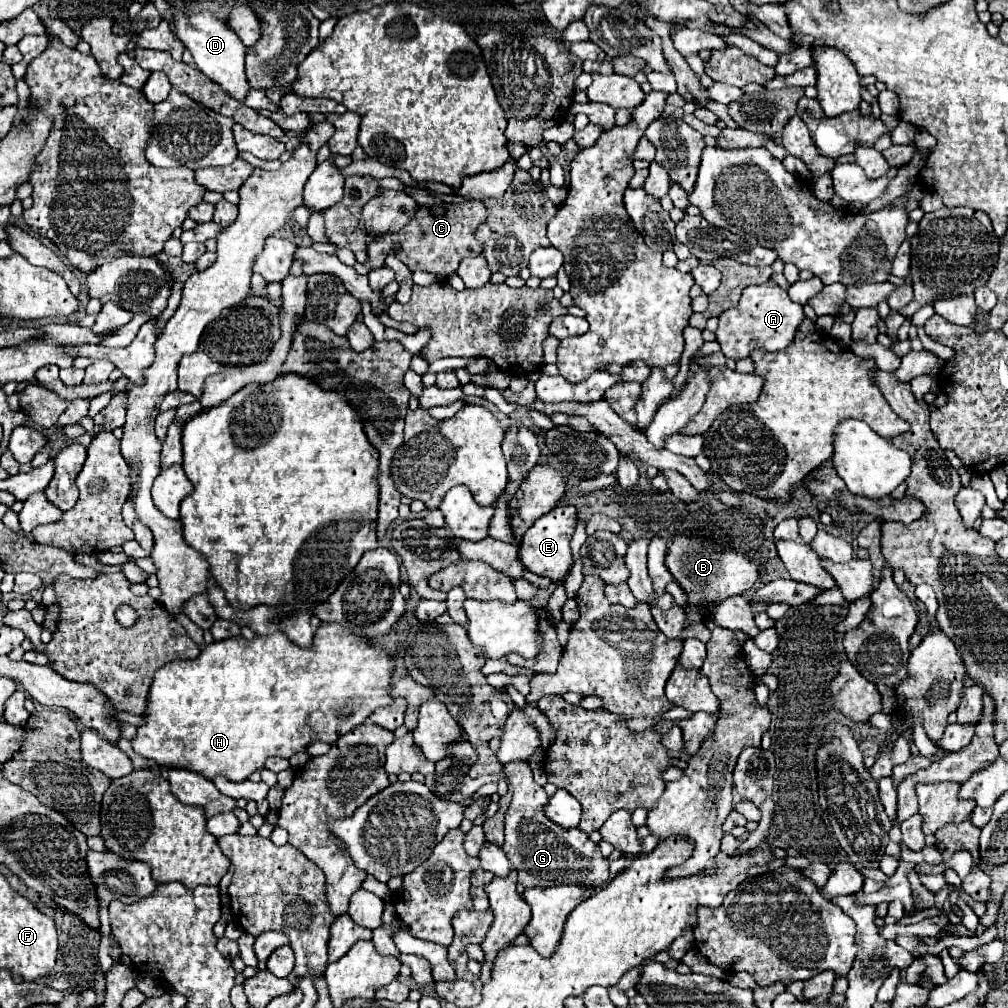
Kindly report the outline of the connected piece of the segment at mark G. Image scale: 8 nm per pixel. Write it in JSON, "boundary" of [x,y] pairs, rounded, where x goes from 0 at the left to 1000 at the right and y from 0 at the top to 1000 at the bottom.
{"boundary":[[[513,754],[501,760],[501,770],[509,782],[509,794],[501,808],[501,839],[499,845],[503,853],[511,859],[515,877],[525,879],[551,879],[551,877],[582,877],[596,879],[604,871],[604,853],[598,851],[594,839],[584,833],[580,825],[574,821],[559,823],[559,819],[551,819],[541,808],[539,798],[543,798],[541,784],[531,778],[527,762],[523,756]]]}

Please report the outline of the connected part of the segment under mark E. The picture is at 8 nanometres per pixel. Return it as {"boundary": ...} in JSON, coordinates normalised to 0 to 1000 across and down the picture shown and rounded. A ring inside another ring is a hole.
{"boundary":[[[553,502],[551,506],[547,506],[545,510],[537,512],[525,526],[521,526],[519,530],[519,538],[515,542],[515,552],[517,558],[523,565],[527,565],[529,569],[535,571],[543,571],[549,577],[555,577],[563,571],[568,554],[566,554],[566,544],[564,544],[564,536],[568,532],[568,524],[572,518],[572,508],[570,502]]]}

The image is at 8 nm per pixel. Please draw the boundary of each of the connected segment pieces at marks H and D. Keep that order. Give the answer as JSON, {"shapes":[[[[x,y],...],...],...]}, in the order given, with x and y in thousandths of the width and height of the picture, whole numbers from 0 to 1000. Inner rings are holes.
{"shapes":[[[[318,619],[313,633],[311,633],[311,641],[309,643],[297,643],[293,641],[281,627],[273,627],[267,631],[253,631],[249,635],[241,633],[241,631],[233,631],[233,633],[225,633],[219,637],[211,637],[207,641],[203,641],[199,645],[199,649],[193,655],[174,655],[174,657],[166,657],[164,661],[160,661],[158,665],[154,665],[152,677],[148,681],[148,692],[146,692],[146,704],[142,708],[144,718],[136,722],[134,732],[130,734],[132,744],[154,756],[158,762],[182,762],[182,764],[189,764],[189,766],[197,766],[199,770],[211,774],[213,770],[223,770],[229,776],[239,776],[245,774],[251,766],[261,764],[263,754],[267,750],[279,750],[279,752],[289,752],[295,746],[305,746],[305,740],[311,734],[318,734],[318,736],[326,736],[330,738],[332,734],[336,734],[340,728],[348,726],[350,722],[354,722],[356,718],[360,718],[362,712],[366,712],[366,708],[378,700],[388,698],[388,688],[386,688],[386,673],[388,673],[388,665],[390,665],[390,653],[384,651],[378,643],[370,641],[368,637],[362,637],[360,633],[354,633],[352,629],[348,629],[346,625],[334,621],[334,619]]],[[[180,8],[174,10],[174,32],[182,40],[182,44],[189,50],[193,65],[211,81],[215,81],[227,95],[233,99],[241,99],[247,81],[243,77],[243,46],[235,38],[235,34],[225,26],[223,20],[215,18],[207,10],[197,10],[197,12],[184,12]]]]}

